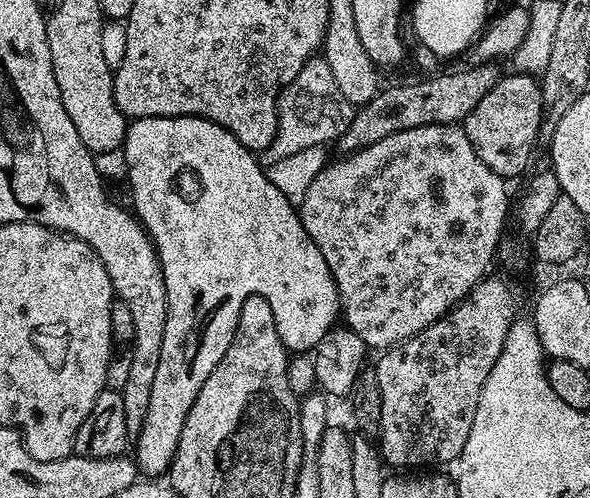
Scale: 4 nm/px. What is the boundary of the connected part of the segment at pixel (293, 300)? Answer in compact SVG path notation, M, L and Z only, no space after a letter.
M176 116L175 118L135 118L127 125L124 151L127 158L128 181L130 180L130 194L134 197L133 213L139 222L146 227L154 246L158 249L158 259L164 272L164 292L168 300L168 312L164 320L164 341L160 344L160 364L156 367L156 380L152 380L152 396L148 400L148 416L144 416L144 428L140 428L140 436L136 439L135 450L132 450L139 471L146 476L162 476L169 471L172 460L180 444L180 432L184 432L184 420L188 420L188 412L192 404L196 404L196 396L200 396L200 388L204 388L204 380L212 376L212 368L220 364L222 354L228 352L228 344L232 344L238 321L244 308L244 300L248 296L264 296L268 304L272 304L272 316L276 319L276 332L280 336L283 346L290 352L310 352L324 340L329 330L335 329L340 318L340 303L338 289L334 283L332 272L328 268L328 260L320 256L320 248L304 232L301 213L290 203L280 189L272 184L263 163L232 132L228 132L220 124L207 118L193 118L192 116Z

